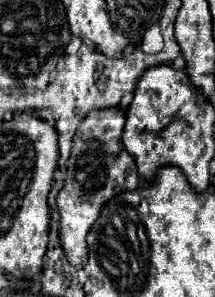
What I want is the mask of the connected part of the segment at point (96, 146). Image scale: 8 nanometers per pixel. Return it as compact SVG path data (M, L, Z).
M94 110L88 114L74 136L72 154L66 170L66 184L58 194L58 212L60 212L60 244L68 262L76 268L84 266L88 244L86 236L94 226L102 206L116 194L124 190L138 188L138 170L134 158L122 146L122 128L124 112L114 110Z

